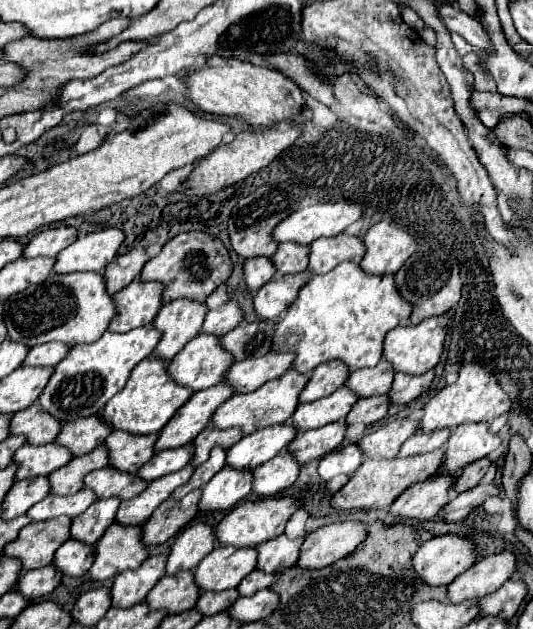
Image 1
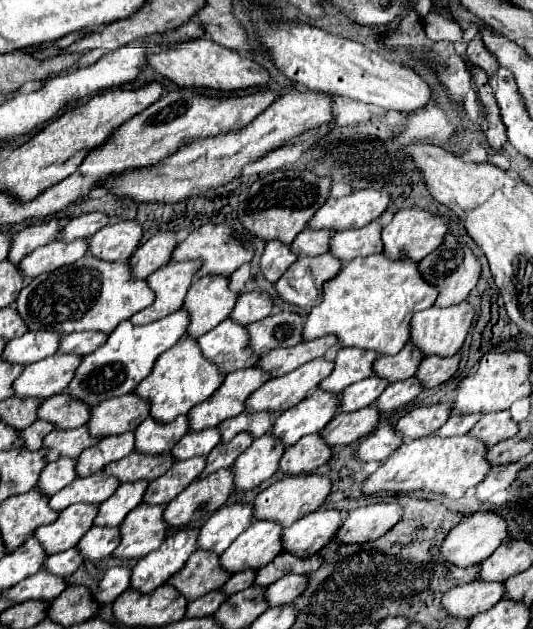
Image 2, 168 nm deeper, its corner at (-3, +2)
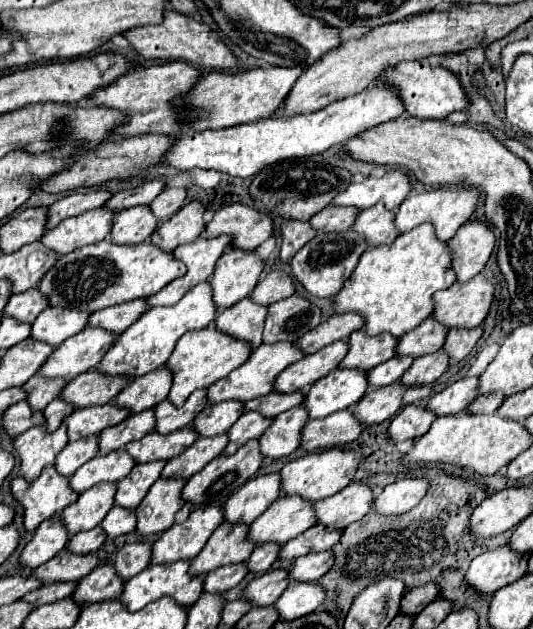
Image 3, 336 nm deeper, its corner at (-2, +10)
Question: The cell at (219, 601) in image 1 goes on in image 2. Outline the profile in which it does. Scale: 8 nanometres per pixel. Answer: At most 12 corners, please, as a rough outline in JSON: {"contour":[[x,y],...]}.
{"contour":[[252,570],[232,574],[220,588],[224,596],[232,596],[252,586]]}

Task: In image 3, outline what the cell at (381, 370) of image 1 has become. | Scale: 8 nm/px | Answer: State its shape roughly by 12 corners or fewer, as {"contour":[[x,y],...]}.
{"contour":[[423,320],[399,340],[397,356],[423,356],[443,348],[447,328]]}

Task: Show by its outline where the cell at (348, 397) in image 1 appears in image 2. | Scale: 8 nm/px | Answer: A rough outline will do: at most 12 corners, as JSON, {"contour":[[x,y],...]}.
{"contour":[[378,376],[350,384],[340,394],[340,410],[370,406],[388,382]]}

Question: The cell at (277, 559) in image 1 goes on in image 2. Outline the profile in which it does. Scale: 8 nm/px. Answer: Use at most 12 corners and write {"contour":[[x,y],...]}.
{"contour":[[316,510],[284,530],[282,552],[314,556],[340,526]]}

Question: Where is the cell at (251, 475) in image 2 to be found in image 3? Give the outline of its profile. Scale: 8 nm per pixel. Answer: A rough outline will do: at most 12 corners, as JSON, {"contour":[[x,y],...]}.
{"contour":[[303,406],[279,414],[261,436],[263,456],[289,456],[309,416]]}

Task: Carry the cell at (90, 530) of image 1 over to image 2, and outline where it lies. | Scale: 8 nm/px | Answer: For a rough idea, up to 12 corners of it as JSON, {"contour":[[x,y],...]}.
{"contour":[[148,482],[120,484],[94,524],[116,528],[142,502]]}

